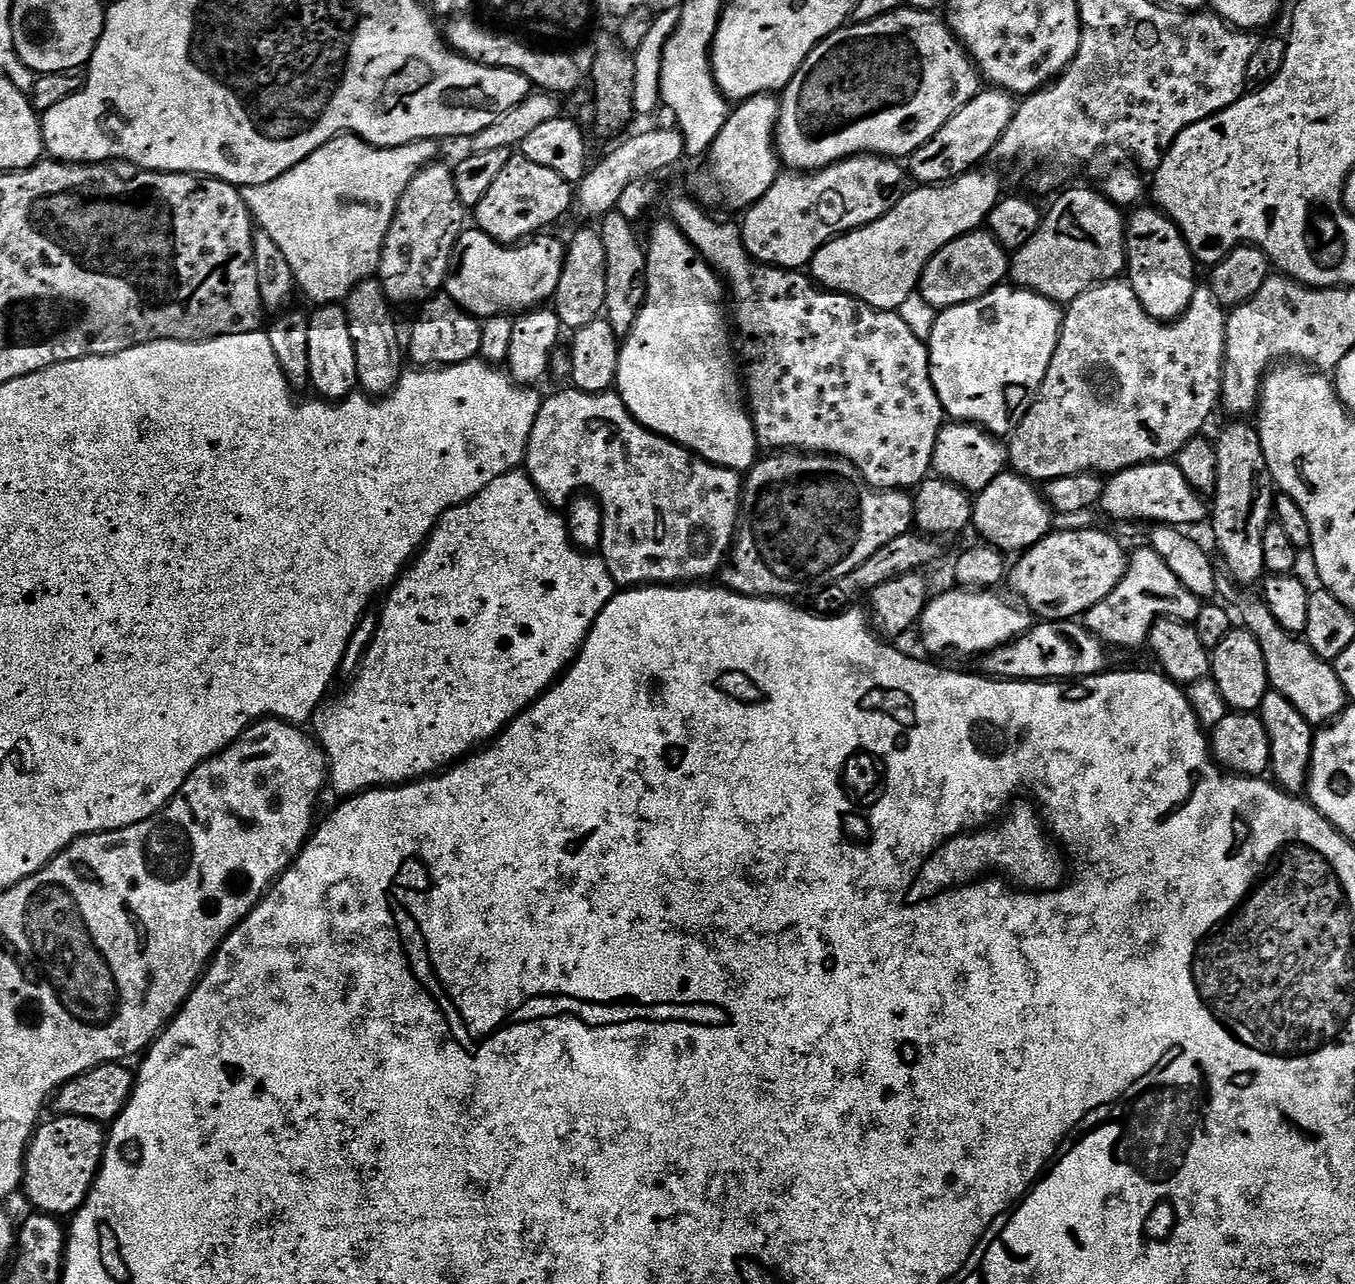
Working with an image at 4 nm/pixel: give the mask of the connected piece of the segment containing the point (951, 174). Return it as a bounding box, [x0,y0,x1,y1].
[911,86,1017,186]

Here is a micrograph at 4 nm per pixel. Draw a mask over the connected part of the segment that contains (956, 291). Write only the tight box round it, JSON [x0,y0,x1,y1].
[918,230,1010,310]

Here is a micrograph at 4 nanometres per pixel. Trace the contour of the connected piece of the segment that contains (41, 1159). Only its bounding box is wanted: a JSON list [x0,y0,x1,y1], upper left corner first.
[22,1115,106,1218]

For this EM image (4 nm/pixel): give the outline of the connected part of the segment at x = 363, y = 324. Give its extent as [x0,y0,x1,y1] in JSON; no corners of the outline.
[346,279,406,398]

